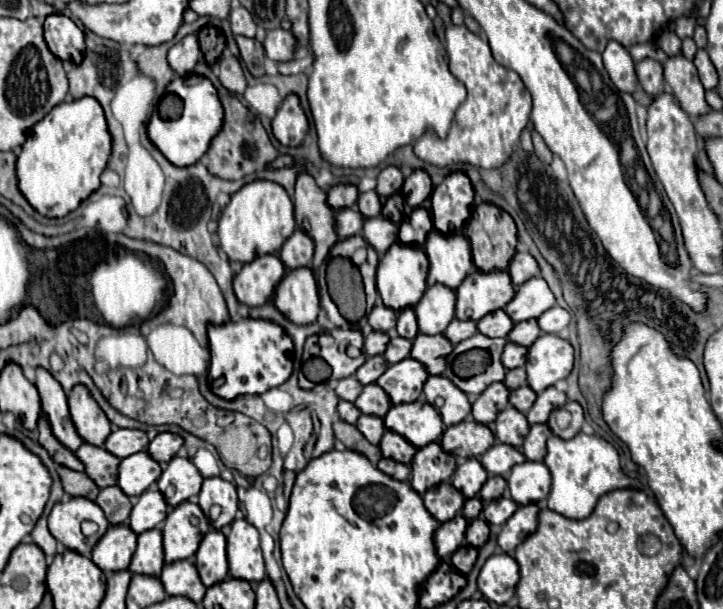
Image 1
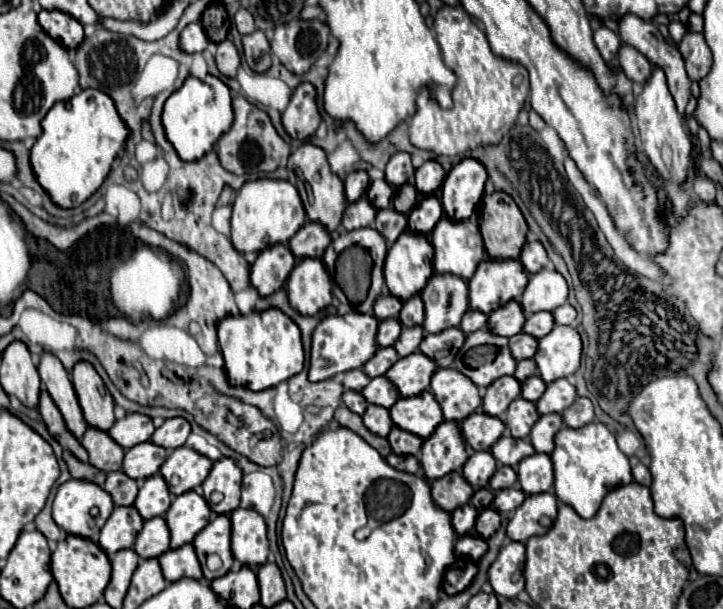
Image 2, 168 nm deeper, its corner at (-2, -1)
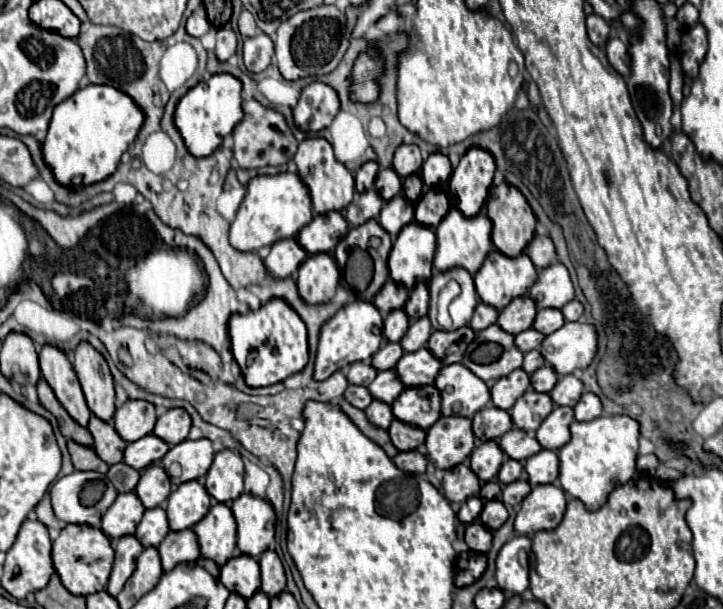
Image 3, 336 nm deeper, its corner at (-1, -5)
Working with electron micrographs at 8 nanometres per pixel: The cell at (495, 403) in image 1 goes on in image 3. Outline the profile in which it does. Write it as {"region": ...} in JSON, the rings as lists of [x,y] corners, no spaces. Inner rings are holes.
{"region":[[[515,369],[509,375],[501,377],[493,387],[491,387],[491,399],[499,409],[509,411],[513,403],[527,391],[531,385],[529,375],[523,369]]]}

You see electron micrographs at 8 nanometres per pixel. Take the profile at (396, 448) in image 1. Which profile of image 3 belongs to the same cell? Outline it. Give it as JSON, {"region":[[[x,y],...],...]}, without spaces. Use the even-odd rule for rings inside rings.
{"region":[[[395,419],[391,423],[391,427],[387,429],[389,435],[391,435],[391,441],[393,445],[399,449],[399,451],[411,451],[411,449],[417,449],[425,443],[425,429],[421,427],[415,427],[415,425],[409,425],[409,423],[403,423],[399,419]]]}

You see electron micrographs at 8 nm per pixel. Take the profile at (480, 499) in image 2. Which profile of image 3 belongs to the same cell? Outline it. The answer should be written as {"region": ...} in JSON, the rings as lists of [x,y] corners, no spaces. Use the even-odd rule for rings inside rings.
{"region":[[[487,481],[487,483],[483,483],[483,487],[481,487],[481,493],[479,493],[479,497],[481,497],[483,501],[497,499],[499,495],[501,495],[501,485],[499,485],[497,481]]]}

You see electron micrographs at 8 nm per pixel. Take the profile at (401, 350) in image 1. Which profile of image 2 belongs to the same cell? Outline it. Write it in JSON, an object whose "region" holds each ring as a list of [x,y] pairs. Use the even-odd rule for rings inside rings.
{"region":[[[422,327],[418,329],[402,329],[398,341],[394,343],[394,349],[398,351],[400,357],[406,357],[406,355],[412,355],[418,351],[418,345],[422,341],[424,333],[422,333]]]}

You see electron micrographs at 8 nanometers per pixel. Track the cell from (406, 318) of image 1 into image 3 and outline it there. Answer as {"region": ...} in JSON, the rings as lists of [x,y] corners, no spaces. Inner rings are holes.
{"region":[[[425,281],[417,283],[411,289],[409,301],[405,303],[405,311],[409,313],[411,319],[417,319],[417,317],[427,315],[427,311],[429,311],[429,289],[427,289],[427,283]]]}

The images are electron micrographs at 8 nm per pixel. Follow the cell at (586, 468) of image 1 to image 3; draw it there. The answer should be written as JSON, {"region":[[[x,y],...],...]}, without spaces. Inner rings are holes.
{"region":[[[627,415],[597,417],[593,421],[573,421],[571,441],[559,449],[561,487],[575,499],[581,499],[587,509],[599,509],[613,487],[627,483],[635,475],[635,459],[639,447],[639,423]]]}

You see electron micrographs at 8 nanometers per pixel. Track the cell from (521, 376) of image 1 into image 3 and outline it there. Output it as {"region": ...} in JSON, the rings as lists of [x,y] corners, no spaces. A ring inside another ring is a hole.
{"region":[[[533,349],[533,351],[525,353],[525,359],[523,359],[523,369],[525,369],[529,375],[533,375],[533,371],[537,371],[537,369],[539,369],[539,367],[543,367],[543,365],[545,365],[545,359],[543,359],[541,351]]]}

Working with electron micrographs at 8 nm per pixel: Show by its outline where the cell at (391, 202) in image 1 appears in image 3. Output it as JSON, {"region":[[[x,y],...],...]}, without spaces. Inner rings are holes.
{"region":[[[411,175],[411,177],[407,177],[407,179],[403,181],[405,195],[407,195],[411,201],[417,201],[417,199],[419,199],[421,187],[423,187],[423,183],[421,183],[421,179],[417,179],[417,175]]]}

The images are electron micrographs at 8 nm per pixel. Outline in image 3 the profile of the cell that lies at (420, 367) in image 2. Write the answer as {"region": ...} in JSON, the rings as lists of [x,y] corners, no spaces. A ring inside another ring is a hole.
{"region":[[[421,347],[419,351],[405,353],[395,369],[405,387],[421,387],[435,381],[441,365],[443,363],[427,347]]]}

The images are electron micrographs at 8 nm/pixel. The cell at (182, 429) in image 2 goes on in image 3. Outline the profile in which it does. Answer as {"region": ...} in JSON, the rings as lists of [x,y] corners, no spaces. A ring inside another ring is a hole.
{"region":[[[167,409],[167,413],[163,413],[157,419],[153,433],[161,437],[165,443],[177,445],[187,439],[189,427],[191,427],[191,417],[185,409]]]}

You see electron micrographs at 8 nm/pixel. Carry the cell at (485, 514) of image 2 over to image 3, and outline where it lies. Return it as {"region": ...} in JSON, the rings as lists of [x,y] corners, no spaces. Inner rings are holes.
{"region":[[[493,499],[493,501],[485,501],[485,507],[483,507],[483,511],[481,511],[479,521],[481,521],[487,529],[493,531],[493,529],[499,529],[499,527],[507,521],[507,517],[509,517],[509,513],[507,513],[503,501]]]}

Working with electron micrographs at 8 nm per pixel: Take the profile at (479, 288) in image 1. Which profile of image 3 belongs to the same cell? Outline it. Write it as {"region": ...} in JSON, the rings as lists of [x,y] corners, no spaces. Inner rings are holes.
{"region":[[[491,251],[475,273],[475,287],[487,305],[503,309],[515,297],[527,295],[527,289],[537,281],[537,269],[527,253],[507,257],[501,251]]]}

